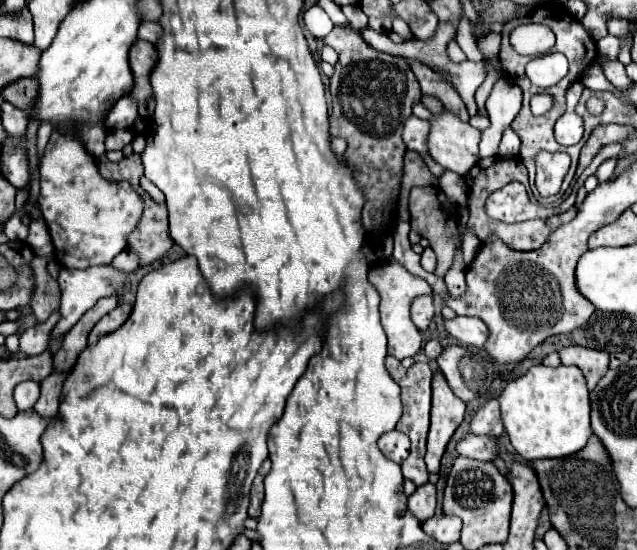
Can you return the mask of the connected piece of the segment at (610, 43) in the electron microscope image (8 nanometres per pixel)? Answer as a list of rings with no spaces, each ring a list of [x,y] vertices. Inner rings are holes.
[[[612,35],[600,39],[598,41],[598,51],[600,51],[600,55],[608,55],[608,57],[616,59],[618,57],[618,51],[620,51],[620,39],[618,37],[612,37]]]

